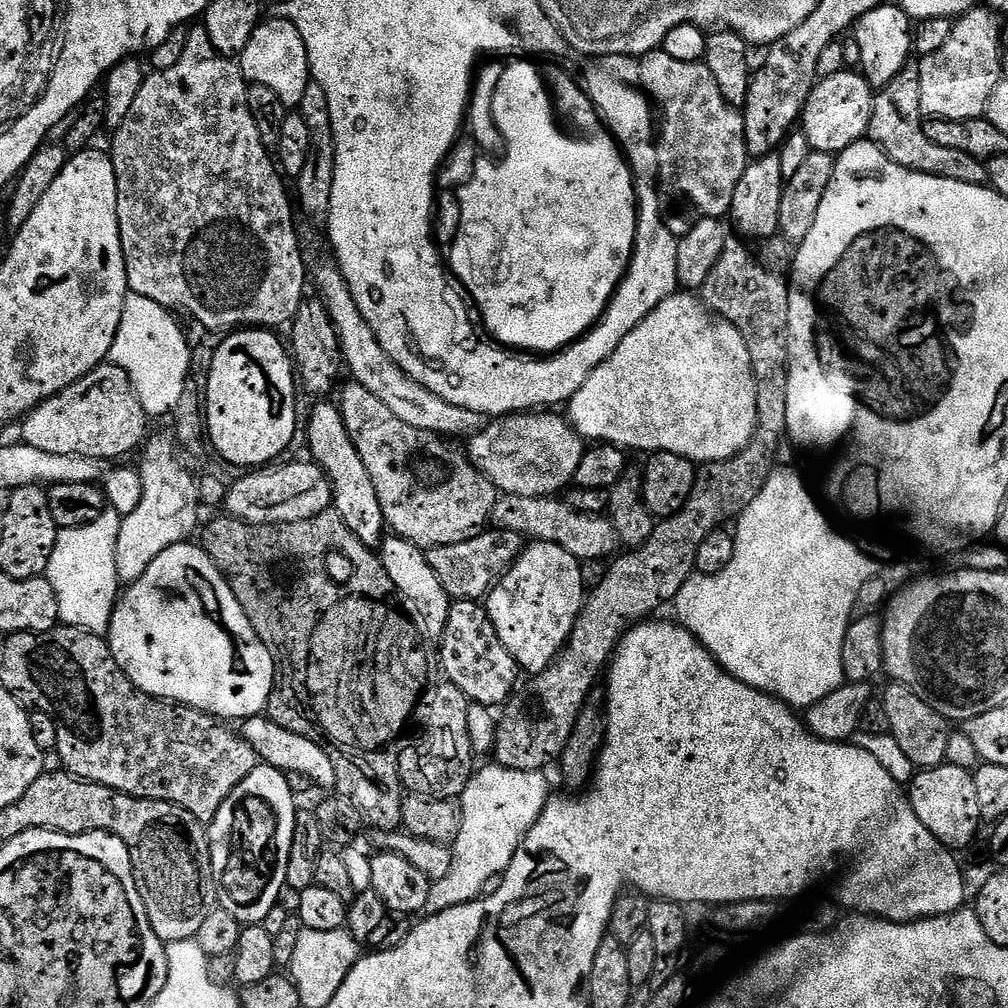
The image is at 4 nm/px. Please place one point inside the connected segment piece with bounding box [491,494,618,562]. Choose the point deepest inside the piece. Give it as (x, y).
(546, 520)

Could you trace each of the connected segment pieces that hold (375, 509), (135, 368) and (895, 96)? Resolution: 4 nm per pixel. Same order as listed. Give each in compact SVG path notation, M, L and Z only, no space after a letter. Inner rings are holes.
M332 402L326 408L320 407L318 403L316 407L320 412L313 407L308 416L308 448L312 451L311 459L332 483L334 508L349 524L350 530L356 533L364 545L379 545L385 539L386 525L374 482L371 481L370 474L367 473L366 466L347 433L339 407Z
M129 295L116 341L112 344L111 363L128 375L128 381L148 411L149 417L164 416L181 407L192 372L193 349L169 309L150 298Z
M897 78L890 85L892 104L896 112L873 111L870 136L891 160L898 162L898 166L909 168L922 174L950 178L967 184L989 183L988 165L985 161L977 160L975 156L966 154L962 150L950 150L946 146L938 146L930 142L924 133L925 117L920 111L920 82L919 79L904 80Z

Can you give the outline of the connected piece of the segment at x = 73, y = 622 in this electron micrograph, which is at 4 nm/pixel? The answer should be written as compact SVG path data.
M104 522L99 526L69 528L57 540L46 579L54 586L54 594L58 594L60 618L69 629L107 633L122 588L118 566L112 568L112 540L118 542L119 534L119 523Z

